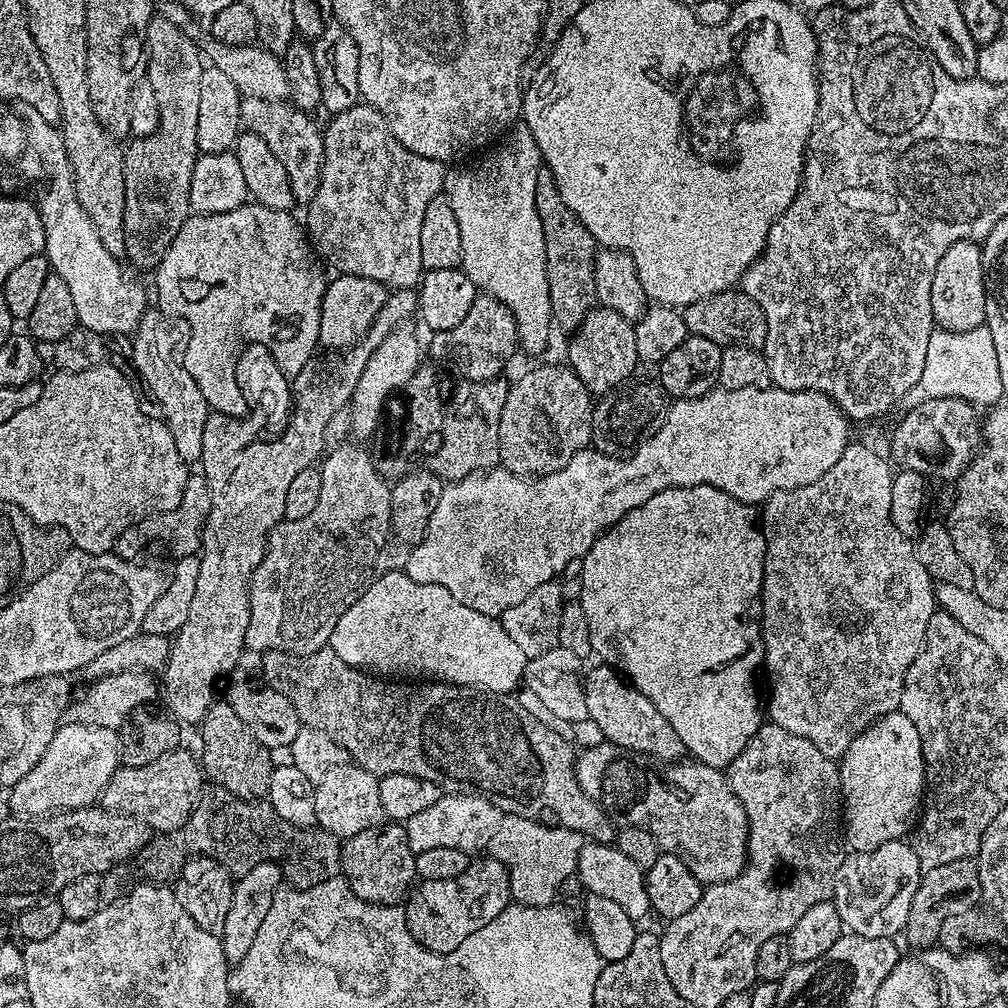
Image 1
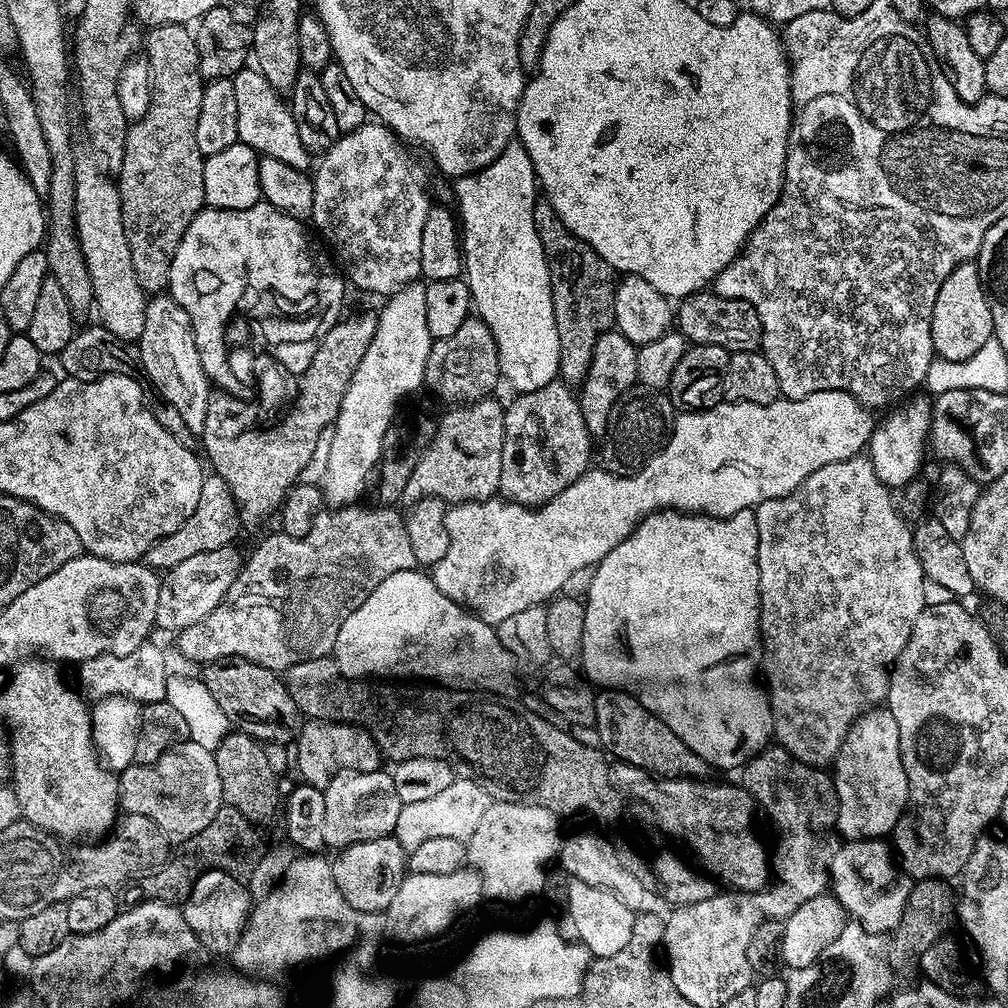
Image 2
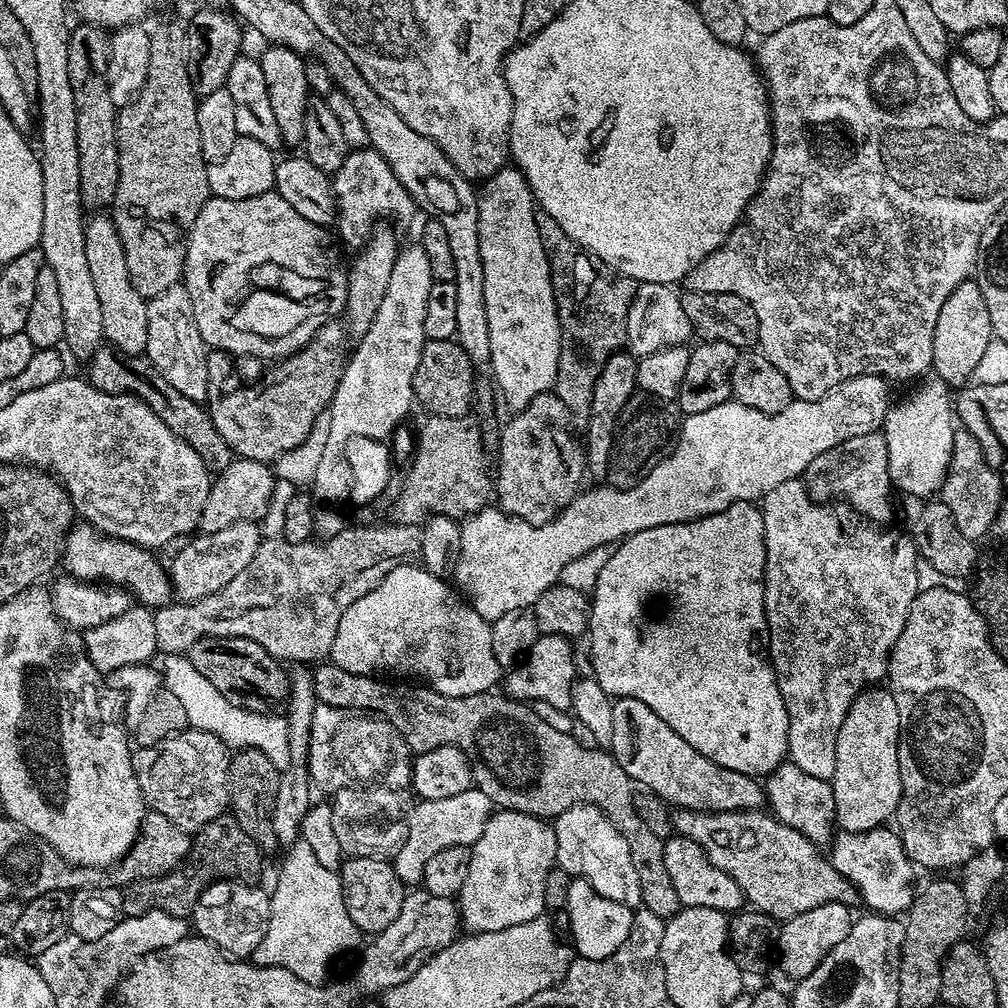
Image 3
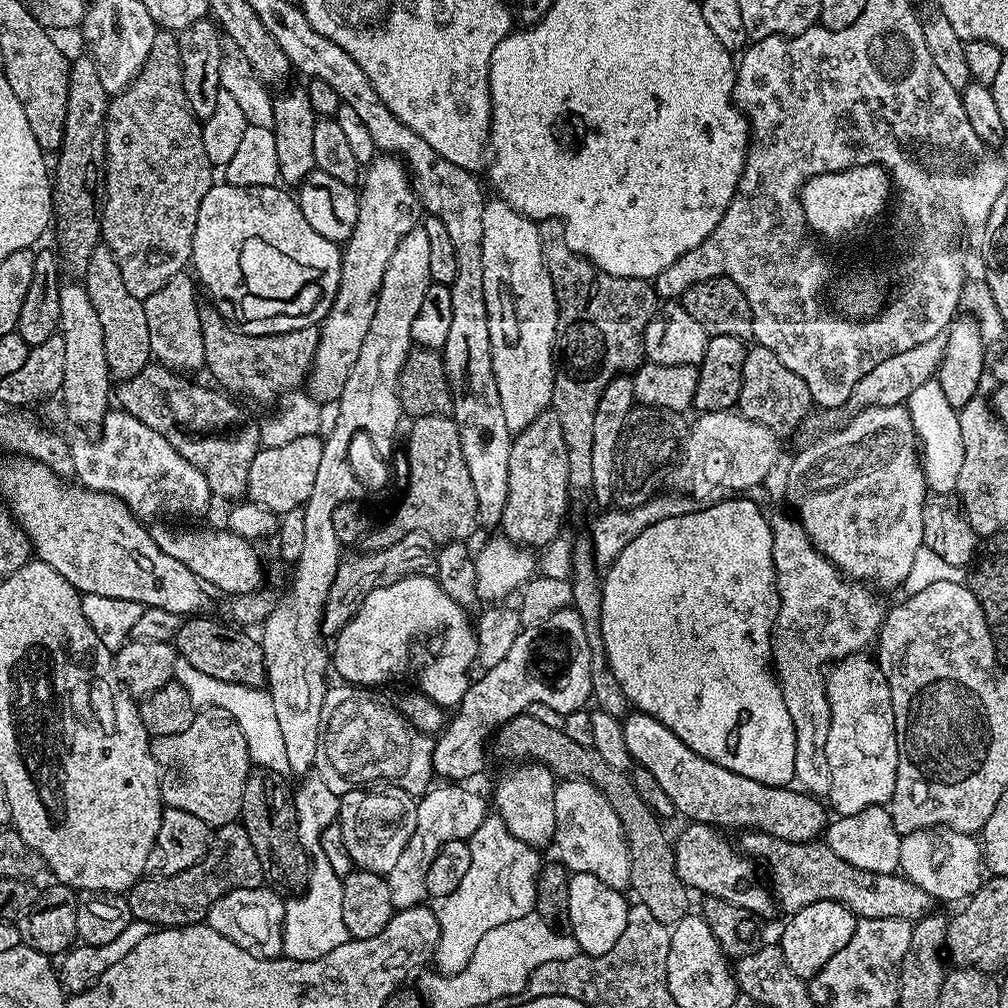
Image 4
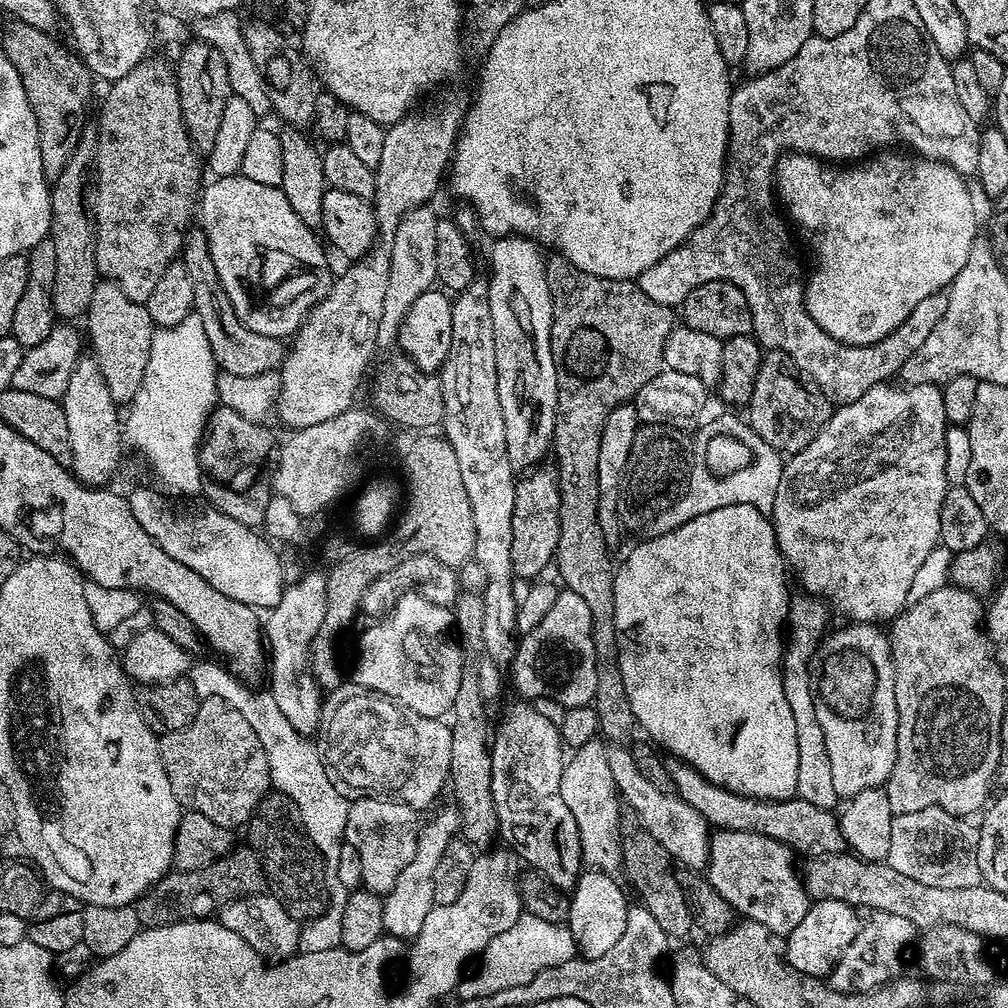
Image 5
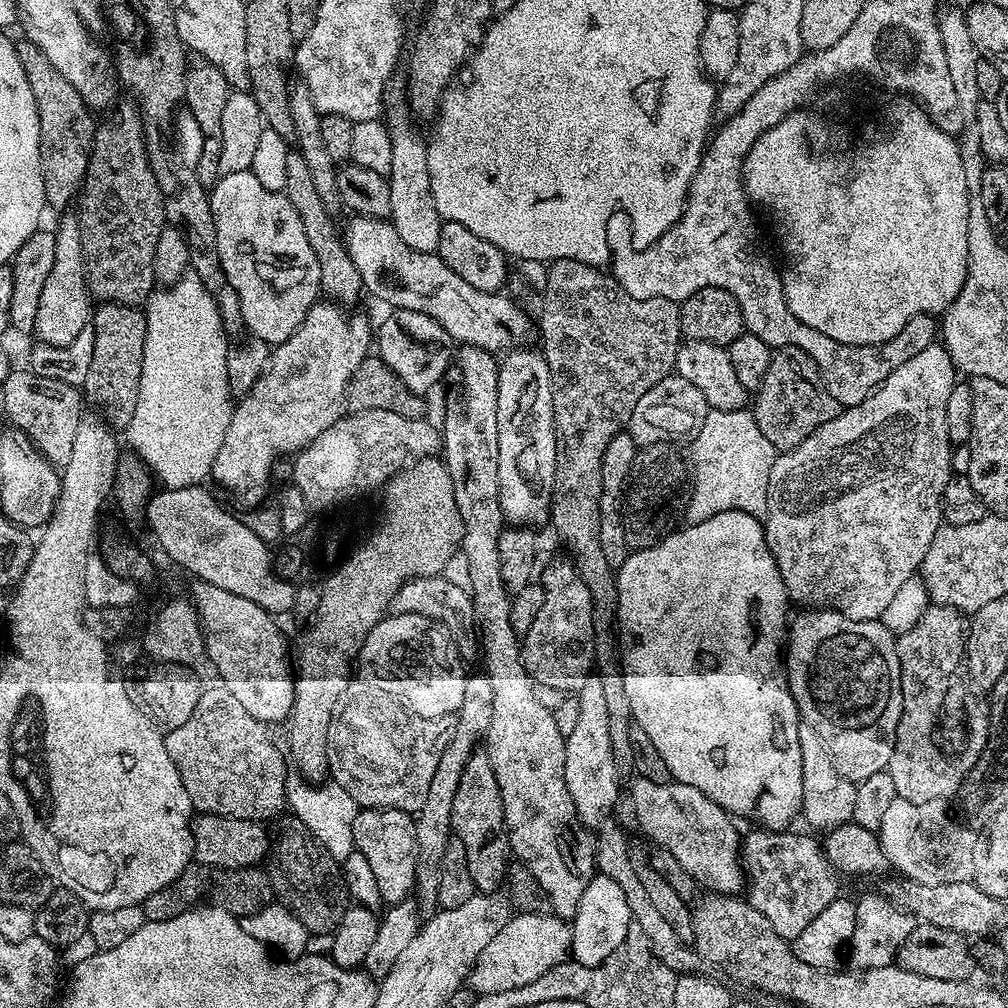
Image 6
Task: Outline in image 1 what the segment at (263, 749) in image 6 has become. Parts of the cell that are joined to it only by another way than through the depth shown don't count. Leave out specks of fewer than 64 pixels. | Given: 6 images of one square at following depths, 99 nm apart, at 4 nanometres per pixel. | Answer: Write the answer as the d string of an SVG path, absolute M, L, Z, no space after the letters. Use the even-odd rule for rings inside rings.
M177 750L162 754L158 762L150 762L150 766L134 766L117 768L104 788L102 804L109 812L118 812L122 816L132 816L141 820L149 829L160 834L177 831L188 823L196 801L206 784L206 777L201 765L185 750Z

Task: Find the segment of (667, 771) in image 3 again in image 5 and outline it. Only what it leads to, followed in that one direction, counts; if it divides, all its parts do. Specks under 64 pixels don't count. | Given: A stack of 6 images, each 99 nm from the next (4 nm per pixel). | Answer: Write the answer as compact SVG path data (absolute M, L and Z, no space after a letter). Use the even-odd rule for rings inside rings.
M675 758L667 761L672 786L677 796L682 797L694 810L698 810L709 825L716 830L730 832L757 832L766 834L791 848L793 853L805 852L805 857L833 856L845 851L844 835L835 811L814 806L799 798L791 800L759 800L753 796L743 796L729 788L720 788L710 782L698 770L694 770L683 760Z

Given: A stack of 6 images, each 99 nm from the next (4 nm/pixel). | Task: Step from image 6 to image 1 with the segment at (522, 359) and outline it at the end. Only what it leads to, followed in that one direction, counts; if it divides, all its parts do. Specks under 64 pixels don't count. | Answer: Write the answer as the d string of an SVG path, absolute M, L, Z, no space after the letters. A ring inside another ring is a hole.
M516 126L484 155L469 168L452 166L444 174L443 195L448 197L454 218L458 218L458 230L462 230L462 267L477 290L498 298L498 302L510 310L516 323L519 347L523 351L525 348L528 352L544 352L548 348L548 339L554 333L554 321L550 286L546 282L546 242L542 238L542 222L538 222L538 210L534 206L534 186L538 186L542 167L538 142L534 142L534 134L530 134L528 128Z

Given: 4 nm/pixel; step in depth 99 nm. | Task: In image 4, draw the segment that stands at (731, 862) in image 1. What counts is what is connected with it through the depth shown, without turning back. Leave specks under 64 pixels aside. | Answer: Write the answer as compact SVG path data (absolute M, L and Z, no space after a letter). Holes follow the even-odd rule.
M751 830L741 831L739 836L740 851L768 867L768 876L772 879L770 891L777 905L783 911L785 908L785 913L797 912L814 902L838 902L862 920L898 918L915 922L933 911L933 898L922 886L914 886L914 882L896 872L874 874L870 870L858 870L858 866L850 866L850 862L838 858L826 842L786 842Z

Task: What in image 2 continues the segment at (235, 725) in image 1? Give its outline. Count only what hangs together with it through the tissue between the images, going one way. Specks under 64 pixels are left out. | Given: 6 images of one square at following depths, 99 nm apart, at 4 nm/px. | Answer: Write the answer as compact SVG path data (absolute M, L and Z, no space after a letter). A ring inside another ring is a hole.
M237 730L222 737L220 744L214 749L224 800L253 822L261 822L260 820L274 815L275 812L277 815L282 804L282 792L280 796L280 788L276 785L278 772L270 768L270 759L267 758L265 749L265 745L260 745L254 737Z

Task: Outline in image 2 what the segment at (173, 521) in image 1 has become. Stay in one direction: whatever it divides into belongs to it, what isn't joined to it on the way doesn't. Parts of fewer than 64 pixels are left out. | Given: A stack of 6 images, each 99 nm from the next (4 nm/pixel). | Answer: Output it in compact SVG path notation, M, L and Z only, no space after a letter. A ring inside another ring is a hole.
M205 475L202 482L202 495L198 498L198 506L194 506L194 514L190 514L190 518L186 518L186 522L182 522L178 530L166 534L150 545L146 553L147 563L157 570L167 570L193 554L227 545L228 527L231 526L232 519L235 521L237 516L236 499L232 497L228 483L218 475Z

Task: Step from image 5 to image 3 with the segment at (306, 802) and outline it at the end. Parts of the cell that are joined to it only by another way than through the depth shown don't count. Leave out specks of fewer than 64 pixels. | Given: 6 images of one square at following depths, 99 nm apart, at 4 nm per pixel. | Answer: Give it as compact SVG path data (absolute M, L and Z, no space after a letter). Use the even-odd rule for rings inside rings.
M165 653L160 665L163 689L178 699L186 711L189 725L195 731L214 733L228 747L258 748L277 766L283 763L284 755L280 753L278 733L281 717L276 714L248 711L230 702L198 670L194 670L185 653ZM297 838L283 855L280 877L269 895L267 929L252 960L258 965L290 970L304 982L321 985L328 964L336 956L361 947L362 933L346 914L339 875L326 870L326 866L318 866L318 858L314 858L304 840Z

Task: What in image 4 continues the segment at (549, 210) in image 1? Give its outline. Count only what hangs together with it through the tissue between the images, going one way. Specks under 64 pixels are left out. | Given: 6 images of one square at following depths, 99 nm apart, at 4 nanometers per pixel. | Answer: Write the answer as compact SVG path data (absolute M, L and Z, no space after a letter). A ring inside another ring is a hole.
M557 216L539 221L537 230L546 270L549 271L557 300L555 380L551 407L562 426L562 439L566 442L566 454L570 458L569 489L573 493L588 494L594 482L590 446L594 442L594 410L598 410L598 398L602 398L602 390L606 390L608 383L616 376L635 373L645 363L644 331L658 311L658 297L649 281L606 274L601 268L594 267L585 256L572 252L566 242L564 223Z

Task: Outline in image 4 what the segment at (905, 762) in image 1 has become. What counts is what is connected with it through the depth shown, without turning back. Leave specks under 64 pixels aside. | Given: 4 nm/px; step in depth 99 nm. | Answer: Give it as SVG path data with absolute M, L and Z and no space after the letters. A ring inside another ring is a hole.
M857 654L855 656L846 656L843 660L836 661L827 669L824 685L826 686L826 694L830 702L830 734L826 734L826 762L830 762L830 790L828 791L826 800L830 805L831 811L836 816L849 816L850 814L858 814L862 810L866 810L870 806L884 806L889 803L894 794L894 778L898 774L898 742L896 741L896 719L894 718L894 706L890 698L890 686L886 682L886 678L882 674L879 664L875 659L869 658L867 655Z

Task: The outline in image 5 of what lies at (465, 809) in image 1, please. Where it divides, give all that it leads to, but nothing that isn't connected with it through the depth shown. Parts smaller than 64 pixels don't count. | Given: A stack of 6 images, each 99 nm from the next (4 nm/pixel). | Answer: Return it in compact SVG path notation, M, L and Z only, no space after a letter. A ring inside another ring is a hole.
M452 806L439 808L437 807L431 813L433 816L428 821L425 819L421 823L414 858L410 858L410 863L402 870L402 874L398 874L398 879L394 882L394 890L390 890L382 897L384 901L382 926L385 933L389 936L396 936L405 942L415 938L418 930L422 930L422 926L426 923L426 914L430 914L430 910L435 906L434 869L438 867L438 862L442 859L448 843L457 839L458 833L461 831L460 815L457 809Z

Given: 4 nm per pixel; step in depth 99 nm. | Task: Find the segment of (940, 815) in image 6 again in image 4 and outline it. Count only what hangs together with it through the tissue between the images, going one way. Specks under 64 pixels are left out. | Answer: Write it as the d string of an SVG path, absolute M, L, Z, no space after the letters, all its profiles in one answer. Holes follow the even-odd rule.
M923 828L906 832L900 838L899 871L914 886L922 886L933 901L967 901L976 895L982 883L982 844L975 835L955 832L953 828Z

